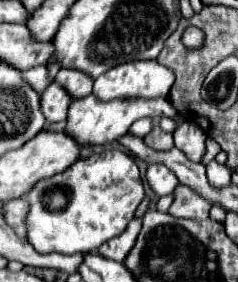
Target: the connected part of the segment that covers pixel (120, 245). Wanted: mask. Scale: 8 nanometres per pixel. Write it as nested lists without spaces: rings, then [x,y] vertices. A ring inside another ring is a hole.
[[[133,218],[127,226],[127,230],[111,240],[107,240],[101,248],[99,248],[99,254],[109,258],[109,260],[115,260],[115,262],[123,262],[125,256],[129,254],[129,250],[133,248],[137,236],[139,236],[139,230],[141,230],[141,220],[139,218]]]

